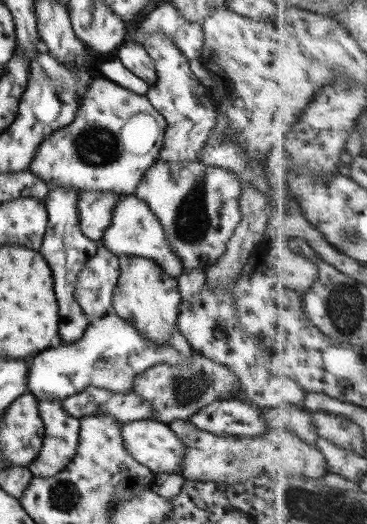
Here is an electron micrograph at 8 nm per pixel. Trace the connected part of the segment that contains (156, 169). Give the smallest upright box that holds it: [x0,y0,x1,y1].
[134,159,241,272]

